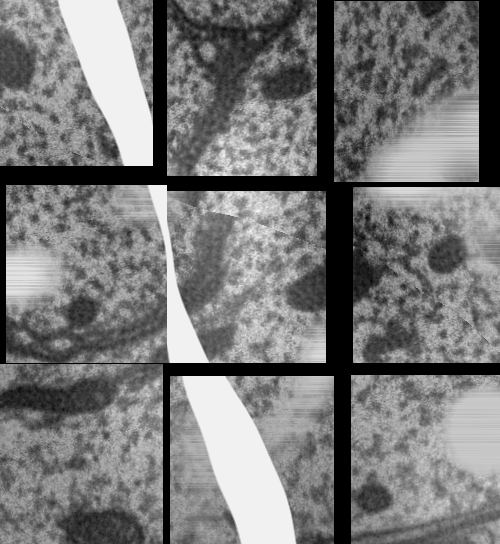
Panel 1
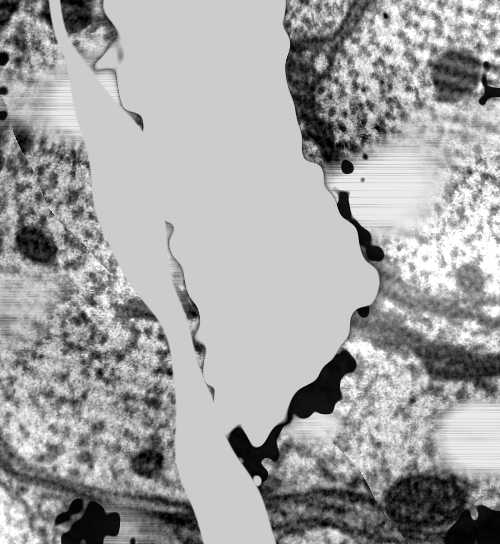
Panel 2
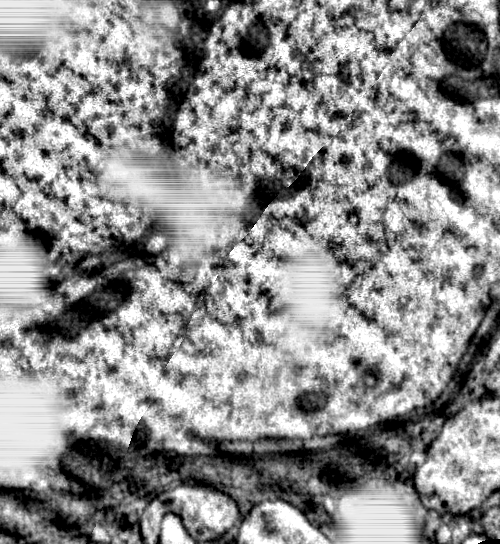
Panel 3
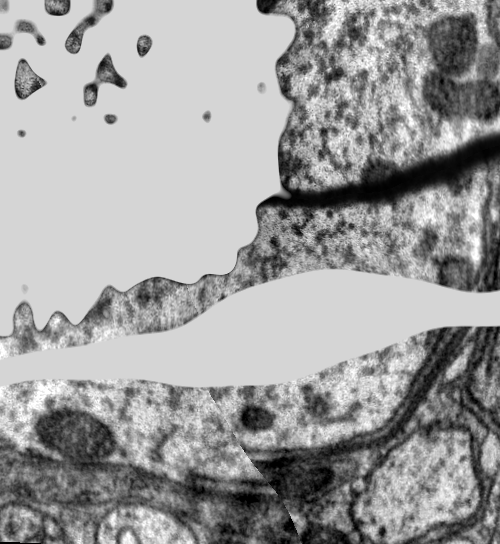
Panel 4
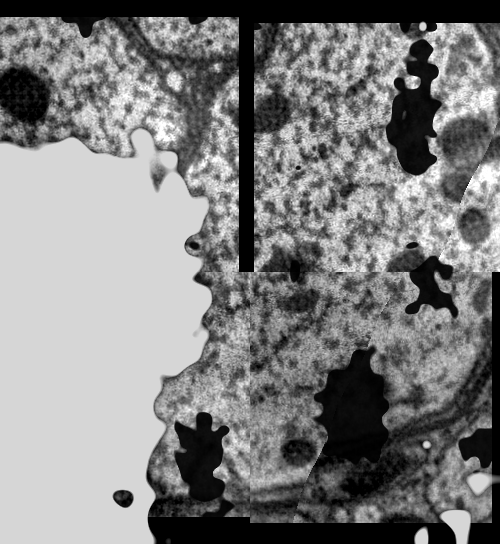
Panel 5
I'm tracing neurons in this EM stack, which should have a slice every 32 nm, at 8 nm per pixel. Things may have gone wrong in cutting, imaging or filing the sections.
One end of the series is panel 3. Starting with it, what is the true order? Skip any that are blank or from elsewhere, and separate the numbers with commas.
3, 4, 5, 2, 1

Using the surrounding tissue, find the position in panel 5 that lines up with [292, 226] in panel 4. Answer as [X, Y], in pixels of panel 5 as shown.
[332, 341]

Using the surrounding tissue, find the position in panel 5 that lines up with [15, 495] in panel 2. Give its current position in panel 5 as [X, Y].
[452, 439]

